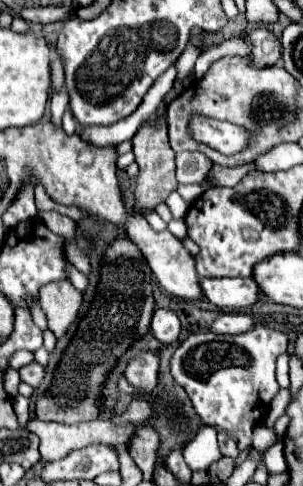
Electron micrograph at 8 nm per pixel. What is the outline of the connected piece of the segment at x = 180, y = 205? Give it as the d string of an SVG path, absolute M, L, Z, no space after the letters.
M173 191L169 195L169 200L166 201L166 204L169 206L170 210L174 210L172 213L173 219L182 220L189 210L189 204L183 200L183 198L178 194L177 191Z

